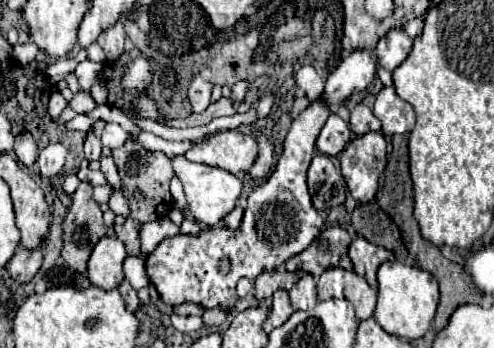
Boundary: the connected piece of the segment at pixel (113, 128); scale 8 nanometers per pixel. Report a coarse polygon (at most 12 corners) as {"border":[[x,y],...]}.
{"border":[[106,124],[102,146],[120,148],[128,132],[120,124]]}

